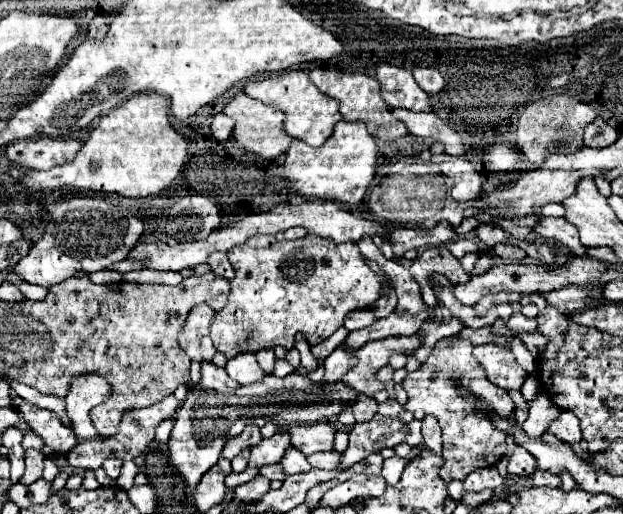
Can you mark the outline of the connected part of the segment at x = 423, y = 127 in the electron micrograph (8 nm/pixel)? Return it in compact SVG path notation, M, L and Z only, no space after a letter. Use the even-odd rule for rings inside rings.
M391 108L391 114L393 114L397 120L401 120L413 136L431 138L435 142L440 141L447 147L452 146L452 153L457 154L453 156L465 156L467 154L467 145L459 133L447 125L447 123L443 122L435 113L413 112L413 110L407 110L407 108Z

